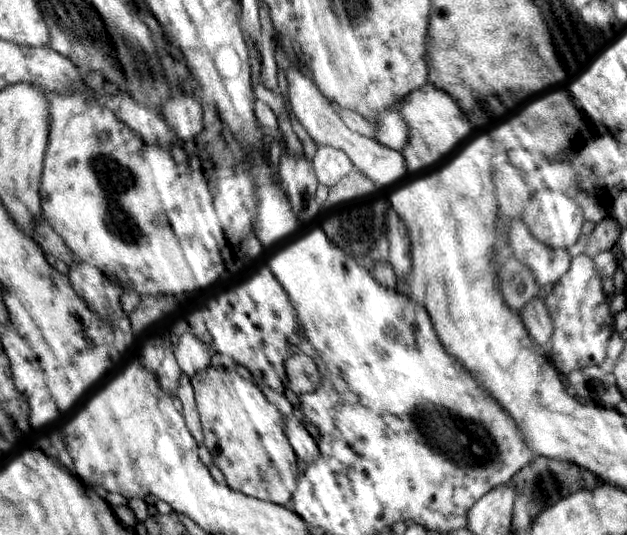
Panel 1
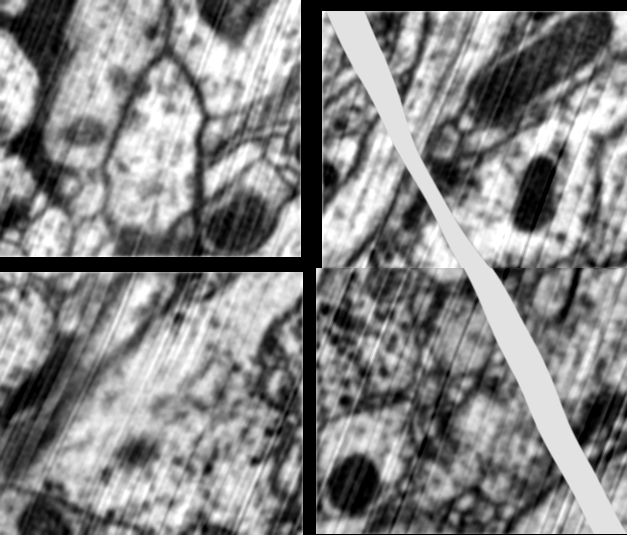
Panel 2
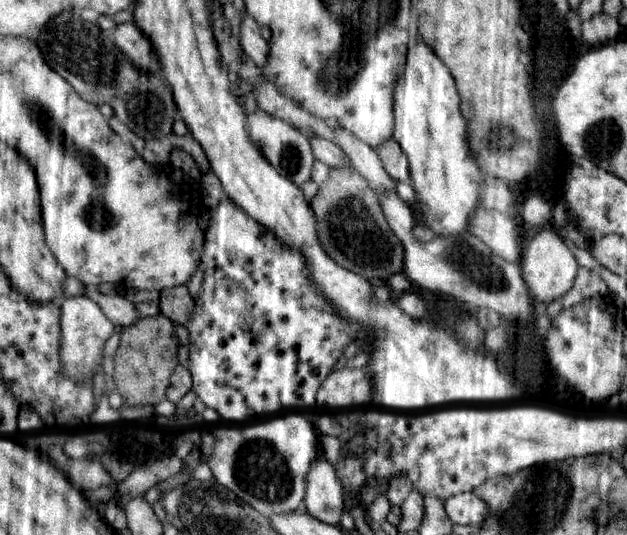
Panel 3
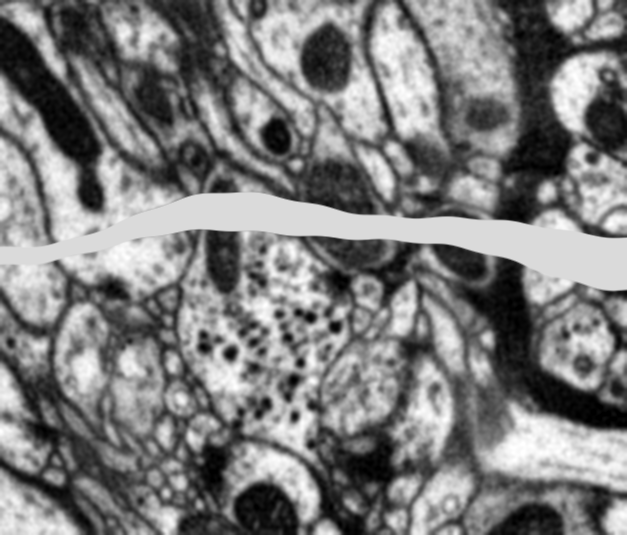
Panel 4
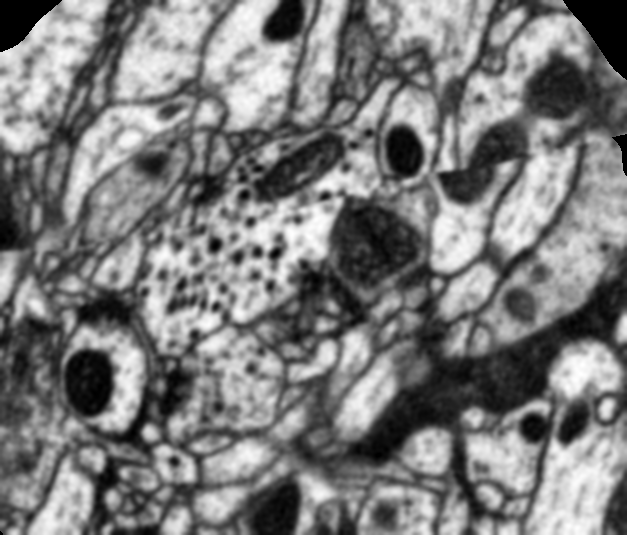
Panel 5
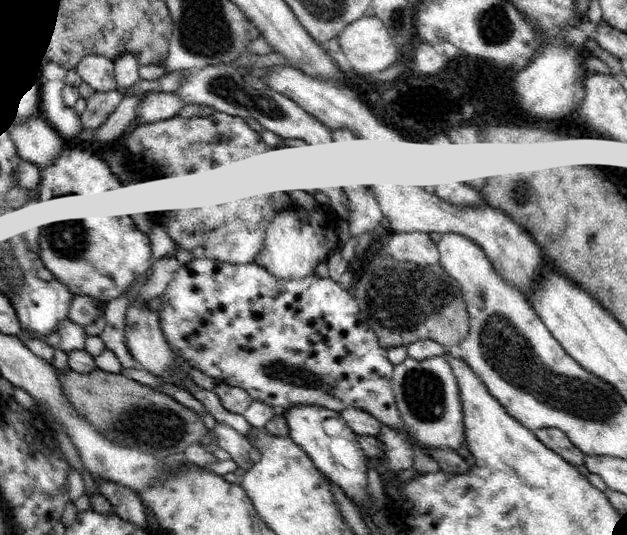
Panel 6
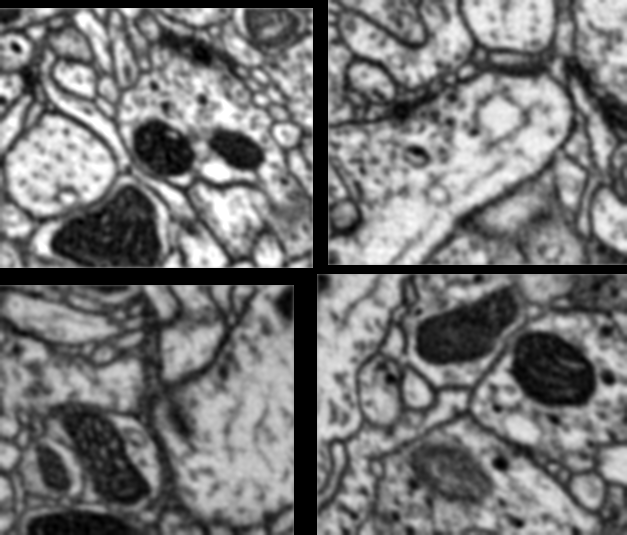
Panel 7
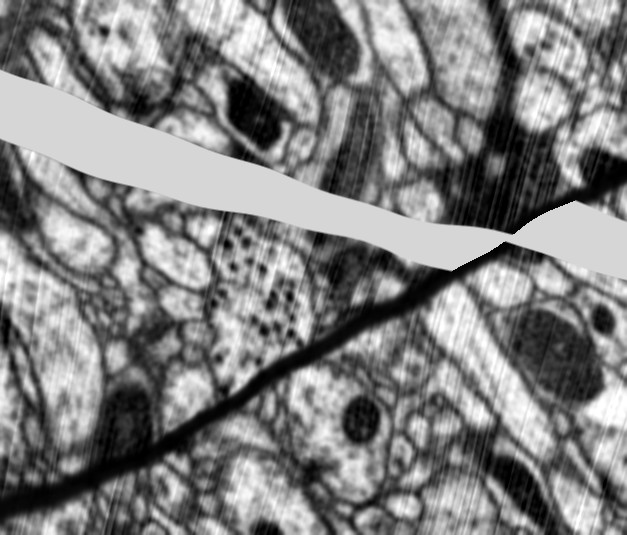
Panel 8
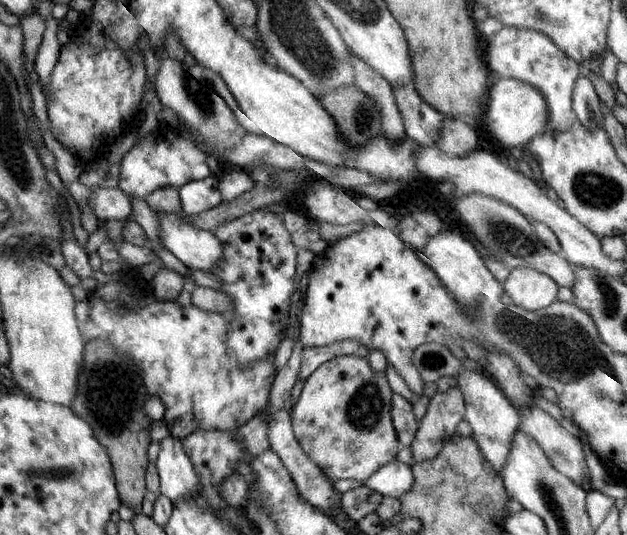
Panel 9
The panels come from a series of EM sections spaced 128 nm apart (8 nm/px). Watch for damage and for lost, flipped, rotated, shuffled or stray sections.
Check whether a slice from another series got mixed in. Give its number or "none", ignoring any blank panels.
7

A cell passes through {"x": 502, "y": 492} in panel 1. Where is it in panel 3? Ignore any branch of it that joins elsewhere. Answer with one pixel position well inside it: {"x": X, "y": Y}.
{"x": 467, "y": 508}

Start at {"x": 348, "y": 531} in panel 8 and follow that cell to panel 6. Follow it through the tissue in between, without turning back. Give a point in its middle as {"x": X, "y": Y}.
{"x": 52, "y": 78}

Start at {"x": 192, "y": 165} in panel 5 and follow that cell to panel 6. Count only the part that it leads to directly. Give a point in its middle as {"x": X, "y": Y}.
{"x": 233, "y": 442}

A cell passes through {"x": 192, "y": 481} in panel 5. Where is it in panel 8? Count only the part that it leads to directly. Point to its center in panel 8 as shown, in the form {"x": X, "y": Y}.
{"x": 400, "y": 453}

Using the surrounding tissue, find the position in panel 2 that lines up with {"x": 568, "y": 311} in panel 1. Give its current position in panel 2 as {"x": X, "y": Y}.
{"x": 26, "y": 323}

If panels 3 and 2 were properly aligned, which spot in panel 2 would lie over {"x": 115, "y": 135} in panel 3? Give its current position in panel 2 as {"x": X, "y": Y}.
{"x": 527, "y": 132}

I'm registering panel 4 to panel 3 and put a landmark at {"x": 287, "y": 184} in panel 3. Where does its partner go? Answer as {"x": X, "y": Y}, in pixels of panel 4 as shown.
{"x": 284, "y": 164}

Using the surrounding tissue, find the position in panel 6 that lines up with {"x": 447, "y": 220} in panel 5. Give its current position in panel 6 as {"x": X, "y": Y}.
{"x": 469, "y": 298}

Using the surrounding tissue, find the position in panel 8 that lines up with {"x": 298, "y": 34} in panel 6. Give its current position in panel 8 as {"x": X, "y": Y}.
{"x": 498, "y": 354}

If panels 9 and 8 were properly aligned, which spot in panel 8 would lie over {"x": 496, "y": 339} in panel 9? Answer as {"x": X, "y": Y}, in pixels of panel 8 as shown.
{"x": 489, "y": 363}

